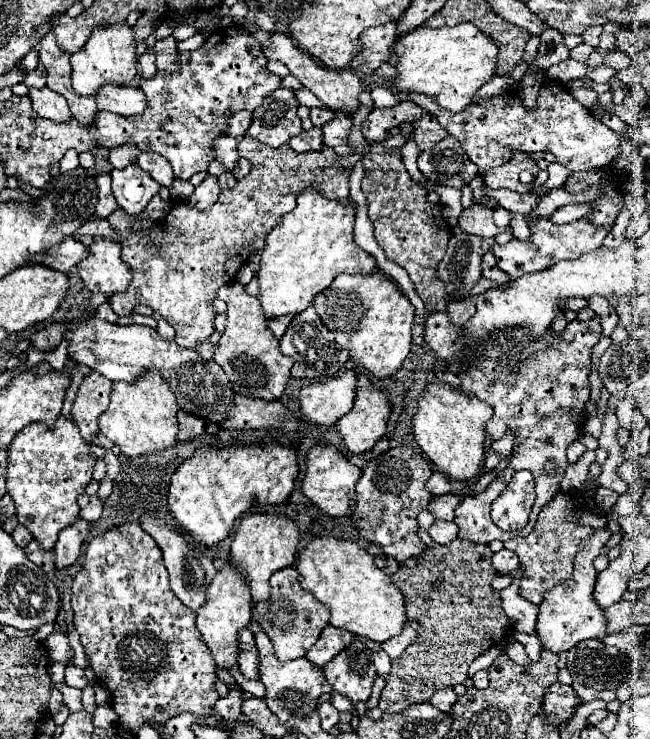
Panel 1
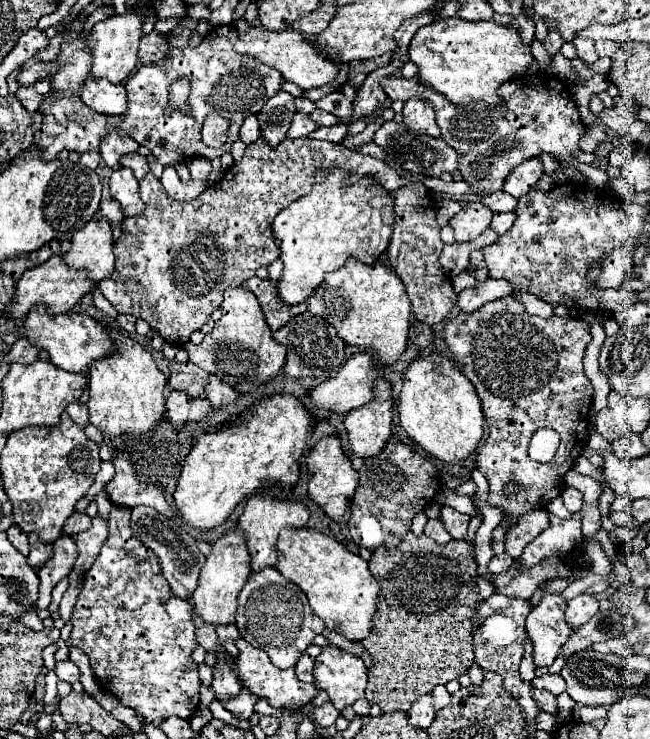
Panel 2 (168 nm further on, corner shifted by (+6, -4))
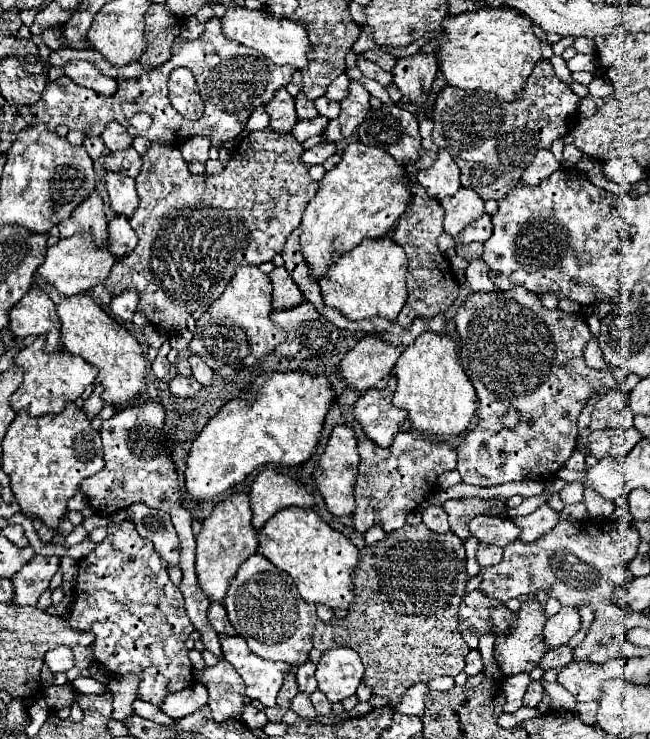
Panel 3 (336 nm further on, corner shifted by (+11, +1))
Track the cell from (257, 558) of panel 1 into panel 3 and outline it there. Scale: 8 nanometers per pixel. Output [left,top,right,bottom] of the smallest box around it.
[250,468,314,530]

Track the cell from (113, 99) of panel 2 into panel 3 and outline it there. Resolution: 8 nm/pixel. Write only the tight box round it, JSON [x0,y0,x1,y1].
[64,60,116,96]

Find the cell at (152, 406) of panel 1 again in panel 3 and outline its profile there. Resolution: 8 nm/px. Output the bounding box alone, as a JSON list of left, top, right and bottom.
[36,282,146,406]

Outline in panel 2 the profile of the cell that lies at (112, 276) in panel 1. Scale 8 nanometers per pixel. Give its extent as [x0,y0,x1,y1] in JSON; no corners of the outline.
[63,217,115,285]

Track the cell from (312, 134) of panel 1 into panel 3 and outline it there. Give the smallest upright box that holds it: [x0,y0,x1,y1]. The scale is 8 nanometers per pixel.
[296,92,318,120]

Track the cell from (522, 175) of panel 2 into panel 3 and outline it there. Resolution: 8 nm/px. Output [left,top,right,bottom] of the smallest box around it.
[522,150,560,186]

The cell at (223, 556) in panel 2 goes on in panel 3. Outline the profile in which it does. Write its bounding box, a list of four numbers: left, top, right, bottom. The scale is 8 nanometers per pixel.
[196,492,258,602]

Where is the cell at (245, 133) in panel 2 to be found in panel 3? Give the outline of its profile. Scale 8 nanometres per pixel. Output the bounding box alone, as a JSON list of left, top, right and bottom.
[246,106,270,132]

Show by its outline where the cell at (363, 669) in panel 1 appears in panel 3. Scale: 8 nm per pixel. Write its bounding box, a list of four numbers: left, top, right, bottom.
[316,648,362,702]

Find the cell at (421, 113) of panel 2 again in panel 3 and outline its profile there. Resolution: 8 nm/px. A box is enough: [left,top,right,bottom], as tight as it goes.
[392,52,436,116]

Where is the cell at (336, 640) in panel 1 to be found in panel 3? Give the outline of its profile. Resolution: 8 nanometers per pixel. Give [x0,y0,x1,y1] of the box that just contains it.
[296,662,316,694]

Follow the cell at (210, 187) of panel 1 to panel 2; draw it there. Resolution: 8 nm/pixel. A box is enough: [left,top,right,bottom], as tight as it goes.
[187,159,211,185]

